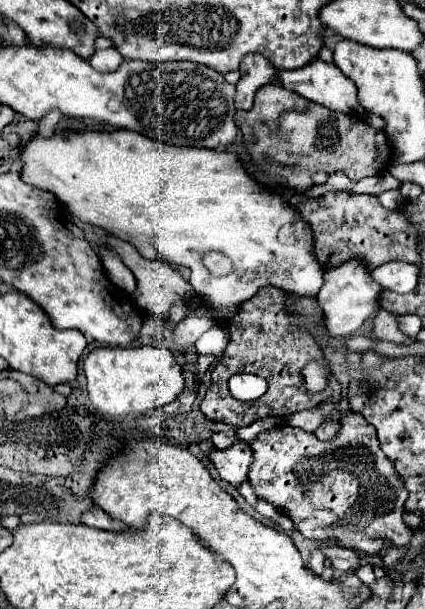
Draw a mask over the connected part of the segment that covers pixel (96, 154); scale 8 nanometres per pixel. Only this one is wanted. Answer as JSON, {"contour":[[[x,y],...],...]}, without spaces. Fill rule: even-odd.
{"contour":[[[78,131],[78,133],[54,133],[50,139],[44,139],[40,135],[34,135],[32,139],[28,139],[22,147],[20,147],[20,159],[22,159],[22,169],[20,169],[20,179],[36,189],[46,189],[52,195],[56,195],[56,199],[60,199],[68,211],[80,219],[86,225],[104,229],[106,233],[128,241],[130,245],[134,245],[138,249],[138,253],[146,259],[164,259],[170,265],[184,265],[192,271],[190,275],[190,283],[194,287],[194,291],[204,299],[204,303],[212,309],[214,319],[216,321],[228,321],[234,317],[234,313],[238,311],[238,307],[248,301],[250,297],[256,295],[256,291],[264,285],[272,285],[278,289],[284,289],[286,293],[294,293],[300,297],[316,297],[320,287],[324,285],[324,277],[322,277],[322,267],[318,265],[316,257],[312,257],[312,249],[308,249],[308,241],[312,241],[312,237],[308,237],[308,225],[304,225],[304,221],[300,221],[300,217],[296,217],[296,213],[292,213],[292,207],[278,195],[272,191],[266,191],[262,185],[258,185],[254,179],[248,177],[246,169],[236,161],[234,153],[228,151],[212,151],[212,149],[184,149],[184,147],[174,147],[174,145],[166,145],[166,143],[158,143],[152,141],[150,137],[144,137],[136,131],[112,131],[112,133],[100,133],[100,131]],[[206,253],[222,253],[226,259],[230,259],[232,267],[208,267],[204,265],[204,255]]]}

